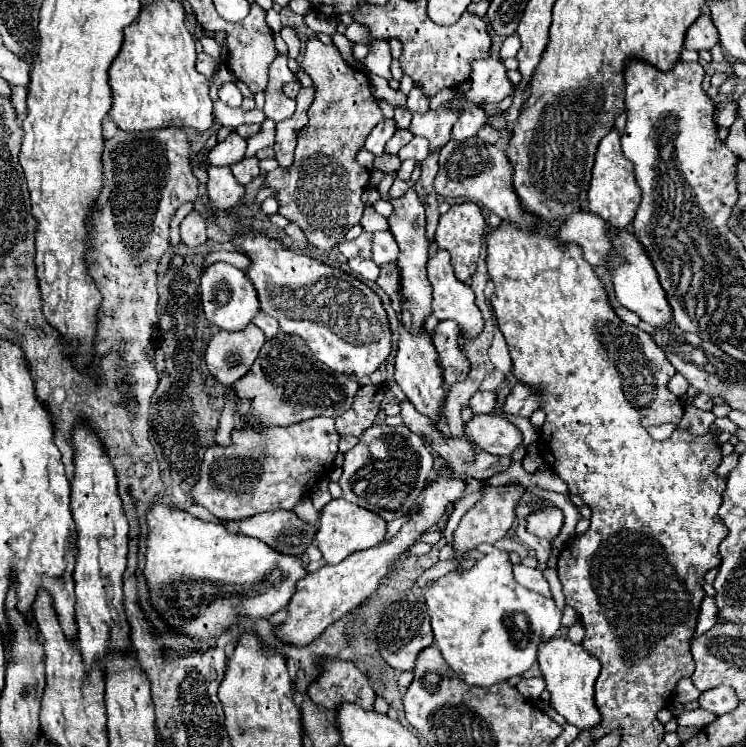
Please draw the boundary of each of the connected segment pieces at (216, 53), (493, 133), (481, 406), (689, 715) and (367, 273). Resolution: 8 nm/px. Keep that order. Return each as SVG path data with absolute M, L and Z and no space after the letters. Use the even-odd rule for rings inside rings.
M203 36L201 39L199 39L202 46L203 51L213 57L217 62L221 62L220 58L220 50L218 44L215 44L215 41L210 39L208 36Z
M485 124L481 130L479 130L479 134L477 134L483 142L489 142L489 144L495 144L495 142L499 142L503 136L507 136L507 130L495 130L493 126L489 126L489 124Z
M477 392L469 406L473 408L473 412L489 412L497 406L497 392Z
M697 708L697 710L685 710L677 720L679 720L679 724L683 724L683 726L696 726L701 729L713 722L715 718L717 718L717 714Z
M355 258L355 260L349 260L349 268L351 268L351 272L355 272L359 278L369 280L369 282L375 282L377 276L379 276L379 266L377 266L373 260Z

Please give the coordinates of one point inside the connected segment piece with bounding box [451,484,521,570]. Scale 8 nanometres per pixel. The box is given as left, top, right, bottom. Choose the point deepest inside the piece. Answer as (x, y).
(489, 520)

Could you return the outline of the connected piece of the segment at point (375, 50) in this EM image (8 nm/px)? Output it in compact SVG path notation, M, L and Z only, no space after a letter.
M373 42L369 46L369 54L365 56L363 60L363 66L367 68L369 74L375 74L375 76L381 76L385 80L391 80L391 54L389 54L389 42Z

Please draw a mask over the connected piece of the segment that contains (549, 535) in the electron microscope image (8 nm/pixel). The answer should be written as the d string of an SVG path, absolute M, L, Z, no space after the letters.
M545 508L537 510L527 518L527 530L539 538L545 538L547 542L553 542L563 526L563 512L559 508Z

